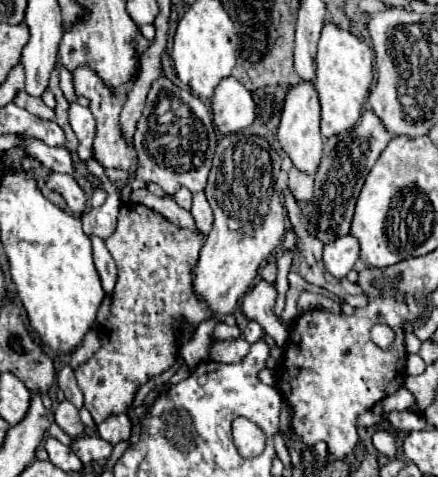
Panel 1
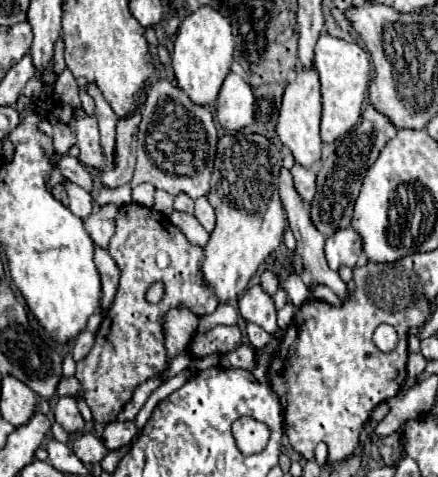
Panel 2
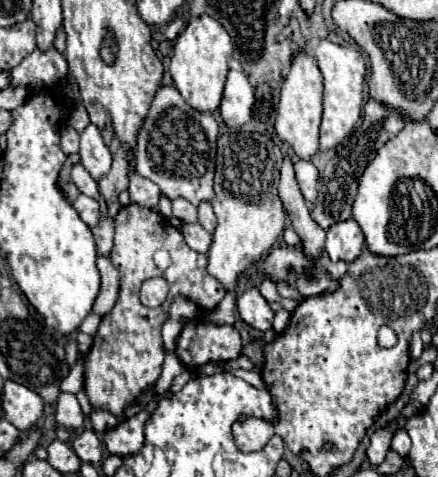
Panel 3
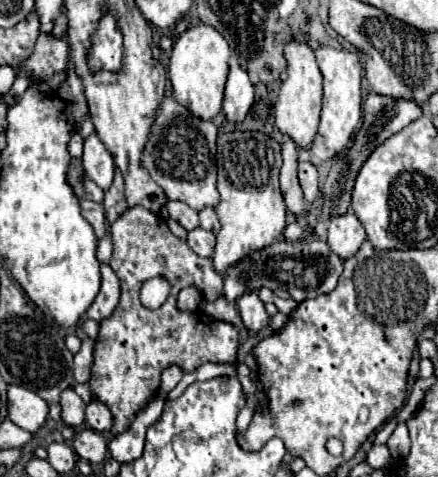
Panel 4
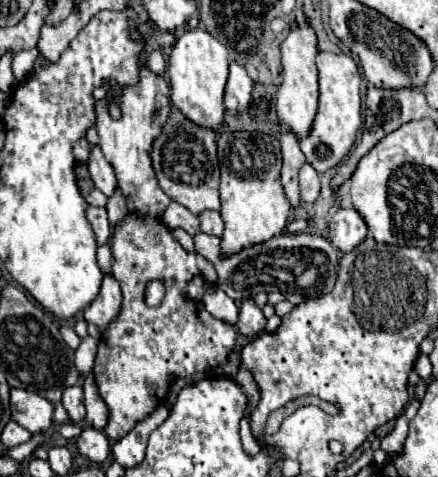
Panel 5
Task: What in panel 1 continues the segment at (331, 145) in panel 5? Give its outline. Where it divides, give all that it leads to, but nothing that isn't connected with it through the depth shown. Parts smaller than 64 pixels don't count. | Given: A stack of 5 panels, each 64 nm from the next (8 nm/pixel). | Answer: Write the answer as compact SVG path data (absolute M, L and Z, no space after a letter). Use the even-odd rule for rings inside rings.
M326 24L318 42L316 66L316 90L322 106L320 128L324 138L332 138L352 130L362 114L362 106L372 84L372 48L350 32L338 30L334 24Z

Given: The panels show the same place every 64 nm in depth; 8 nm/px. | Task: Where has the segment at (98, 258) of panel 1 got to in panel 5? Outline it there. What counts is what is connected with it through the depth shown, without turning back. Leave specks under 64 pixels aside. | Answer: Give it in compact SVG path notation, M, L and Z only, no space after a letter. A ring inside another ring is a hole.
M104 276L100 294L96 296L96 300L82 312L84 320L88 324L94 324L100 332L104 332L108 328L110 322L116 320L118 312L122 306L122 292L118 282L114 280L114 276Z

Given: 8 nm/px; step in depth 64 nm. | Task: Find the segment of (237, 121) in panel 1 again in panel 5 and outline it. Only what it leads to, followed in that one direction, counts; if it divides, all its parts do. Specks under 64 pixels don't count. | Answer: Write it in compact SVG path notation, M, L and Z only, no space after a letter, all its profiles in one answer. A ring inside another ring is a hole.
M238 62L230 64L230 76L228 76L228 84L226 84L226 94L224 94L224 104L226 110L230 110L232 114L242 112L252 98L252 78L248 76L246 68L240 66Z

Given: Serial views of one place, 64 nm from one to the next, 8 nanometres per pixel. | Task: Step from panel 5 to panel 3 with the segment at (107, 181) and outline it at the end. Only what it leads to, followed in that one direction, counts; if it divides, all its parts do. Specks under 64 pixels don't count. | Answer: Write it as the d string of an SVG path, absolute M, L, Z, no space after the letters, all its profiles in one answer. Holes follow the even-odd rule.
M90 124L80 134L80 162L96 182L100 182L110 172L112 154L94 124Z

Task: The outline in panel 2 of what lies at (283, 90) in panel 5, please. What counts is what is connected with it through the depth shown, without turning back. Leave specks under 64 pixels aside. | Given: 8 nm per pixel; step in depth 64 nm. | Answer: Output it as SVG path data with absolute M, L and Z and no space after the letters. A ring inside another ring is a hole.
M314 66L310 68L296 68L296 80L290 82L284 88L282 96L282 106L278 114L278 124L276 124L276 134L284 146L290 148L294 154L294 160L306 168L314 166L320 160L320 112L322 112L322 102L320 102L320 76Z

